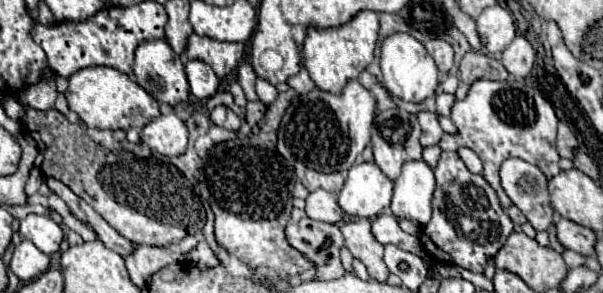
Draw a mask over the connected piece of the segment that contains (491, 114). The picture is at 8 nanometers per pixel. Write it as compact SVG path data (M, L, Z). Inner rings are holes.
M478 80L468 90L464 100L456 100L450 112L450 120L456 126L456 134L444 134L440 140L442 150L456 150L460 146L472 148L484 164L484 180L496 190L500 204L504 210L512 206L510 198L500 186L498 170L500 164L510 158L522 158L542 170L546 178L552 178L560 172L560 156L556 150L556 134L558 134L558 118L548 104L548 100L532 86L522 80L504 80L504 82L490 82Z

